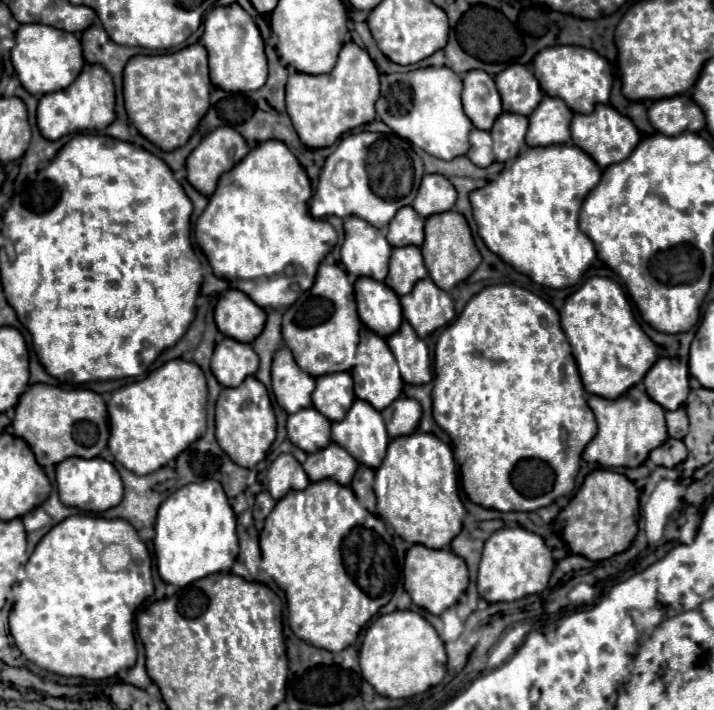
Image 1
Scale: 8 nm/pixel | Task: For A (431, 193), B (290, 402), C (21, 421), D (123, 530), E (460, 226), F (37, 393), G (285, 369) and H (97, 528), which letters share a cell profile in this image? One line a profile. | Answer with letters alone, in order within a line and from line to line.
A
B G
C F
D H
E

